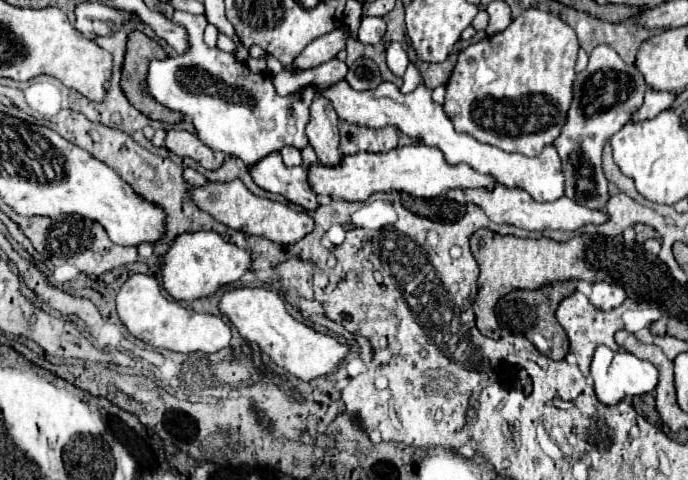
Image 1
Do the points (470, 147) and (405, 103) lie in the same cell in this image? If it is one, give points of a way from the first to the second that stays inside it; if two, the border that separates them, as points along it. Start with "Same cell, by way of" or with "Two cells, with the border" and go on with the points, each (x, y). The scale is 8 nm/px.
Same cell, by way of (415, 108)

